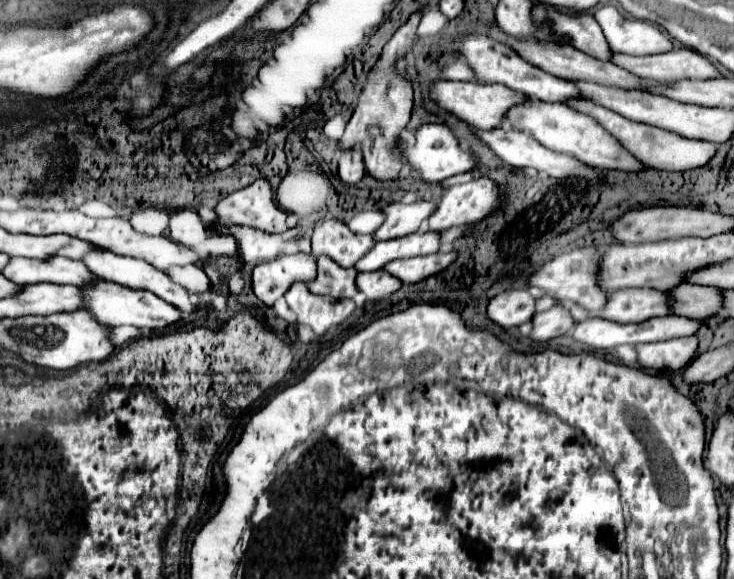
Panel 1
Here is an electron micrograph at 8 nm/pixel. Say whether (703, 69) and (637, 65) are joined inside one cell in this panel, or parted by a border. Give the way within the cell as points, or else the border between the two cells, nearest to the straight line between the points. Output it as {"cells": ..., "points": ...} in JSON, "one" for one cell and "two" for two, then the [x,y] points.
{"cells":"one","points":[[669,72]]}

